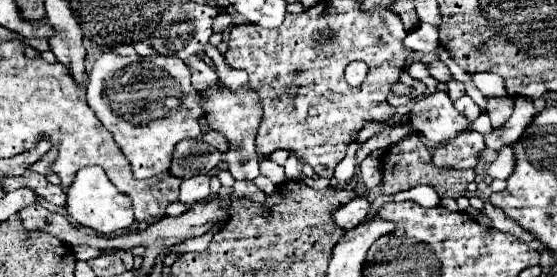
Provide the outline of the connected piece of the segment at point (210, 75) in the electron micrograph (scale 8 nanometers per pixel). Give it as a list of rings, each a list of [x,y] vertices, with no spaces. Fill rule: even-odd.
[[[192,56],[186,60],[186,66],[190,68],[192,72],[192,84],[196,90],[202,90],[206,86],[212,86],[216,80],[218,80],[218,74],[208,66],[204,64],[198,56]]]

